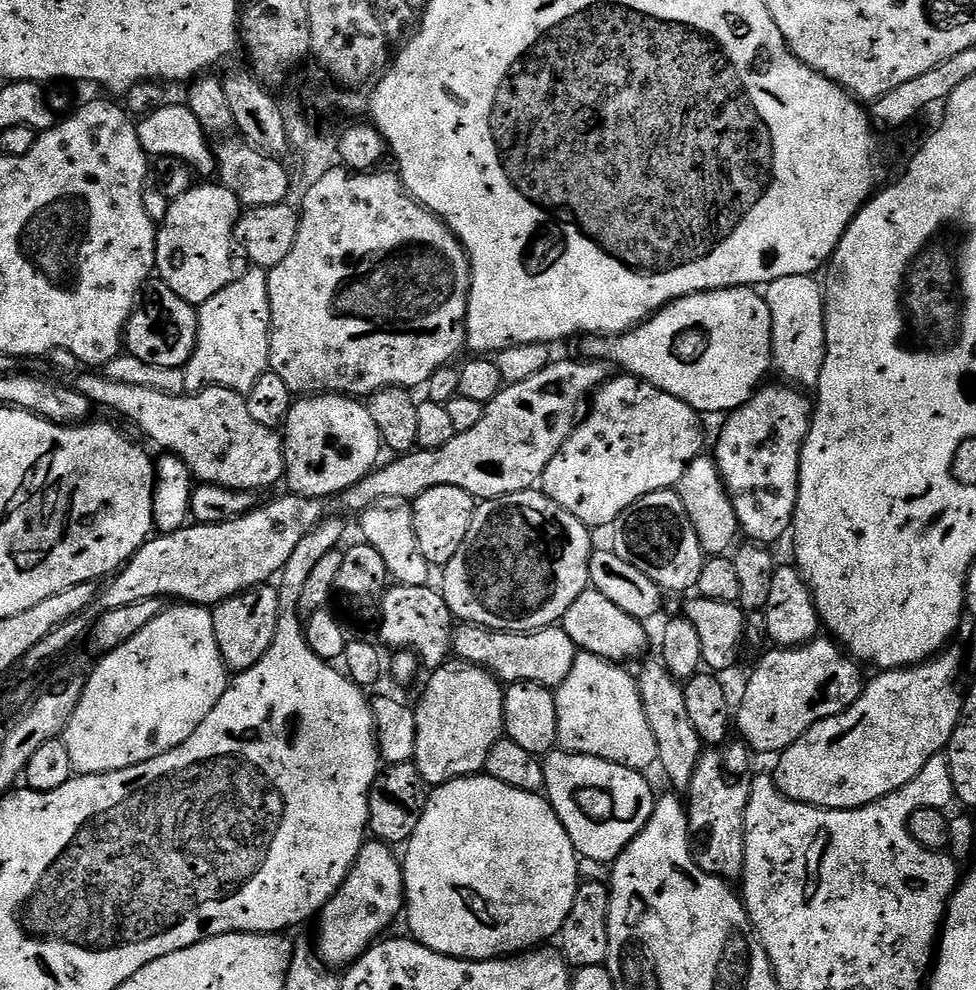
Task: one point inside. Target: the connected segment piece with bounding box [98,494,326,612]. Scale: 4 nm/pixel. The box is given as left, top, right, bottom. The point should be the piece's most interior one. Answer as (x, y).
(202, 564)

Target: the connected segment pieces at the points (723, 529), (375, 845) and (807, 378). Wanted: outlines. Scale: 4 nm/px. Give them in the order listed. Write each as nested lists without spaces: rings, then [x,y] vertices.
[[[708,454],[696,456],[694,462],[686,466],[686,474],[682,474],[678,491],[682,498],[682,506],[686,506],[690,526],[694,526],[694,534],[698,534],[698,542],[704,553],[709,557],[731,553],[734,548],[732,543],[735,542],[736,536],[741,535],[740,523],[734,514],[734,506],[730,502],[715,459]]]
[[[375,838],[369,839],[338,894],[334,894],[319,912],[320,925],[316,928],[314,948],[329,969],[340,970],[355,964],[369,945],[387,933],[384,931],[395,922],[396,915],[405,911],[406,868],[401,857],[399,860],[392,852],[395,851],[389,845]]]
[[[815,275],[778,278],[767,284],[762,292],[764,301],[770,306],[772,368],[780,371],[781,381],[804,390],[815,389],[826,358],[824,289],[816,279]]]

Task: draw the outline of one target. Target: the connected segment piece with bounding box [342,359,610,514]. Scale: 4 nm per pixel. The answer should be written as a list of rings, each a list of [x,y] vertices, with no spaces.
[[[553,359],[545,368],[538,370],[538,374],[517,384],[507,385],[489,404],[484,405],[482,422],[478,422],[474,430],[457,432],[456,436],[450,438],[450,442],[446,442],[446,446],[441,448],[413,450],[393,459],[396,461],[385,468],[377,467],[354,486],[346,489],[342,494],[342,501],[344,500],[350,511],[363,514],[368,508],[381,502],[411,502],[426,494],[426,490],[434,490],[434,486],[458,486],[458,490],[466,490],[480,502],[535,489],[544,479],[544,471],[550,458],[554,458],[554,454],[562,450],[566,438],[570,438],[572,429],[581,419],[580,403],[584,399],[585,403],[596,389],[609,379],[610,368],[607,363],[584,360]]]

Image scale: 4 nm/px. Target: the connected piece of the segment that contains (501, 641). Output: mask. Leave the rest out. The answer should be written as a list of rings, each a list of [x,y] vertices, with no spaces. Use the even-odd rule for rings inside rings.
[[[461,623],[452,633],[452,651],[463,663],[476,664],[479,668],[486,669],[505,685],[534,682],[555,690],[562,682],[566,682],[578,649],[561,626],[539,628],[537,632],[496,632],[492,628],[478,628],[474,624]]]

